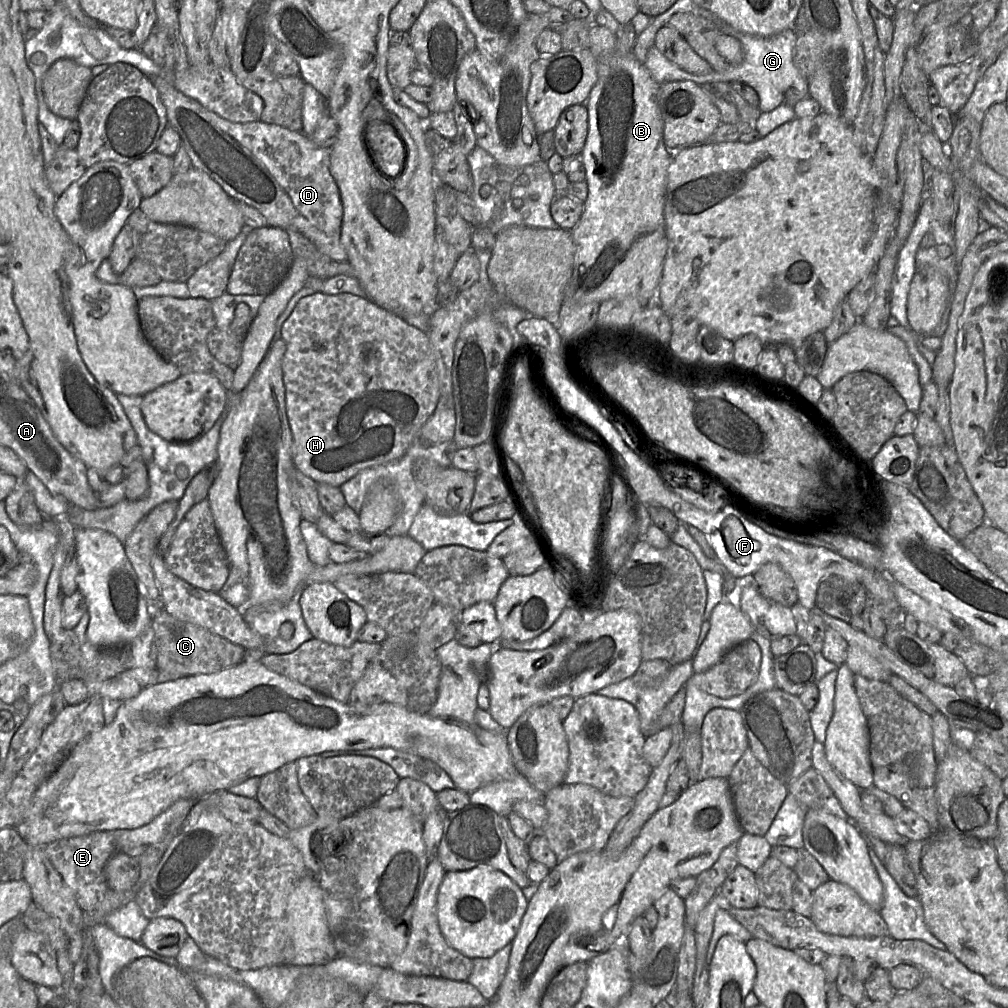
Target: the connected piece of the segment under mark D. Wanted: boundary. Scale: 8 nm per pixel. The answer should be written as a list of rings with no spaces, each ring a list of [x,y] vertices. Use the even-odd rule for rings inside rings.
[[[162,76],[151,79],[165,106],[168,125],[179,133],[181,146],[190,158],[191,167],[210,176],[237,202],[256,209],[265,217],[267,226],[296,231],[332,260],[349,264],[340,240],[343,206],[339,188],[330,171],[331,149],[319,147],[304,133],[291,131],[280,125],[260,121],[230,122],[177,91]]]

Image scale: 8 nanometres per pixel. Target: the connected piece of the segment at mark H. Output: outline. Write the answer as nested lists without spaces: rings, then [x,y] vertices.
[[[314,293],[302,298],[297,303],[282,325],[281,337],[286,345],[282,371],[286,413],[292,434],[291,456],[296,469],[317,484],[325,483],[340,487],[364,469],[395,462],[406,455],[415,435],[434,413],[440,397],[434,356],[428,335],[425,332],[410,325],[402,317],[379,307],[367,297],[359,297],[350,293],[336,295]]]

